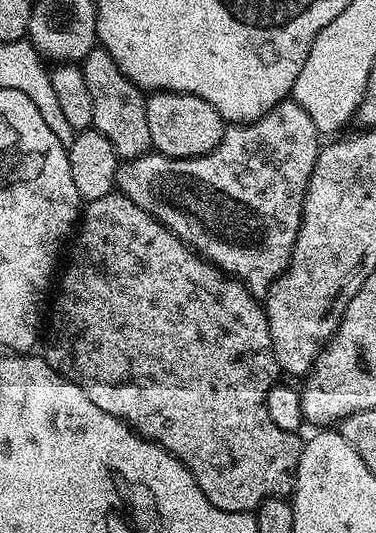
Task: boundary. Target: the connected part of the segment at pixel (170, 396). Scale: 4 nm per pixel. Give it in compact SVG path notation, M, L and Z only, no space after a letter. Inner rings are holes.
M112 193L84 204L79 230L72 243L73 252L69 255L69 264L65 272L63 267L59 275L61 292L53 303L53 316L47 319L49 336L43 339L43 358L51 365L51 369L58 371L63 378L79 384L83 393L91 397L91 405L99 405L103 413L111 413L111 417L123 421L134 433L152 443L158 443L164 451L171 453L195 477L211 505L224 511L253 513L263 501L292 496L303 439L296 431L279 429L279 425L275 425L267 413L267 393L278 382L279 368L265 320L265 308L258 296L252 295L239 280L226 275L214 263L197 254L151 213L139 209L135 201L120 193Z

